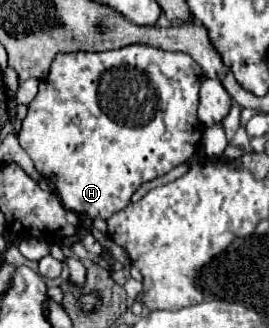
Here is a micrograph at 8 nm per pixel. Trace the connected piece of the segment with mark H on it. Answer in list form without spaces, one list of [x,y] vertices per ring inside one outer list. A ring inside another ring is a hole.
[[[127,45],[121,49],[111,49],[111,51],[99,51],[99,53],[87,53],[87,51],[71,51],[71,53],[57,53],[49,73],[41,79],[39,83],[39,93],[31,101],[27,117],[23,119],[21,131],[17,133],[21,147],[29,153],[29,157],[35,163],[35,169],[49,179],[55,185],[55,191],[61,199],[61,203],[75,213],[81,213],[89,219],[109,219],[111,215],[119,213],[125,205],[129,205],[129,197],[135,193],[135,189],[151,181],[159,175],[165,175],[173,167],[189,161],[197,149],[197,143],[201,141],[203,135],[203,123],[197,119],[197,107],[199,107],[199,85],[203,81],[203,71],[201,67],[187,55],[187,53],[173,53],[173,51],[163,51],[157,47],[149,45]]]

